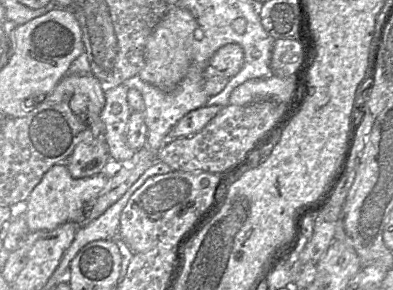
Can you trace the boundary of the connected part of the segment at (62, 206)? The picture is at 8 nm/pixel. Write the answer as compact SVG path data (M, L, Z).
M59 163L44 174L19 210L23 211L30 232L52 230L66 222L75 222L84 206L101 192L107 181L108 177L102 173L76 179L70 174L66 163Z

